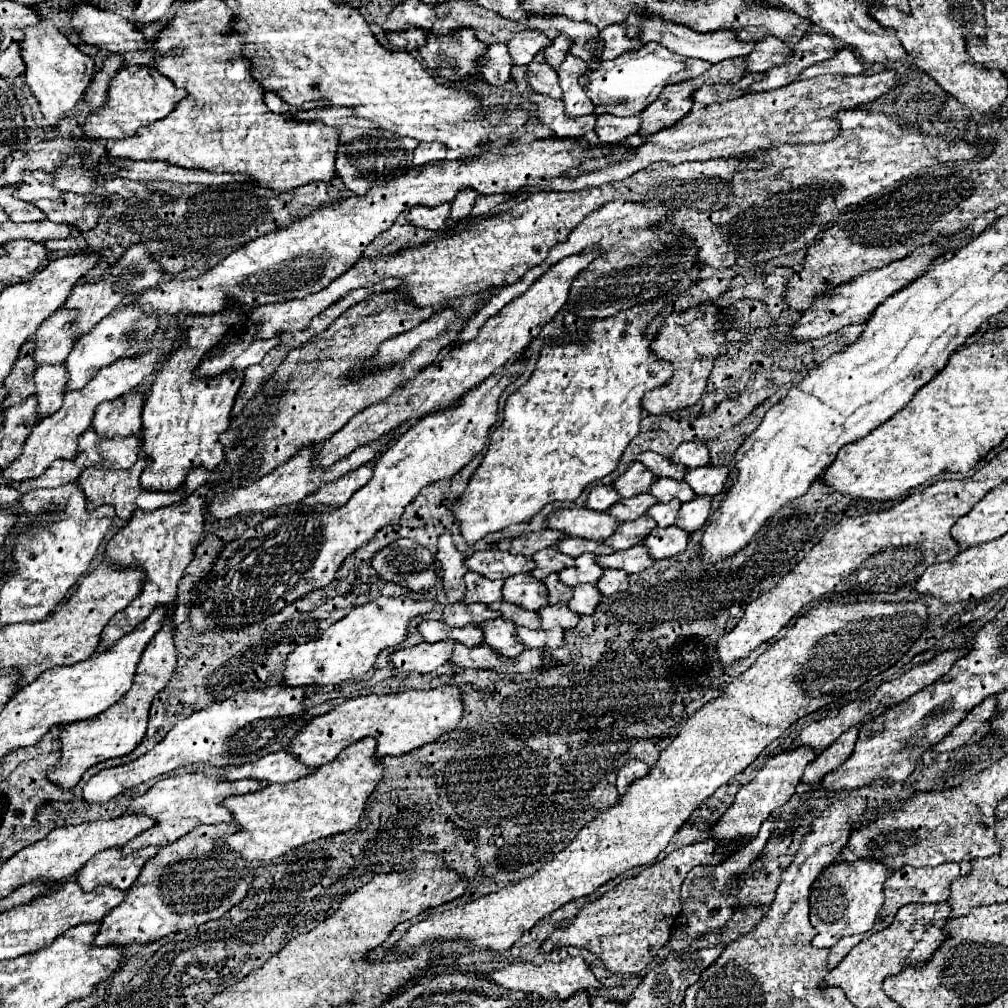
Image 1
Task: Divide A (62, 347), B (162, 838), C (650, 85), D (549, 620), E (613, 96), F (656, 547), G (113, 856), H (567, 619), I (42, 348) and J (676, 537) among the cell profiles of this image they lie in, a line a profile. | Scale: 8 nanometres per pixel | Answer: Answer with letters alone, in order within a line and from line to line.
A I
B
C E
D H
F J
G

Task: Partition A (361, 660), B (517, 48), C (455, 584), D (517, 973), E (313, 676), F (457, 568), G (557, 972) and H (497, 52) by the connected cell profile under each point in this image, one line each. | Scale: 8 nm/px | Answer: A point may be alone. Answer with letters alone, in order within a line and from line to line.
A E
B
C F
D G
H

